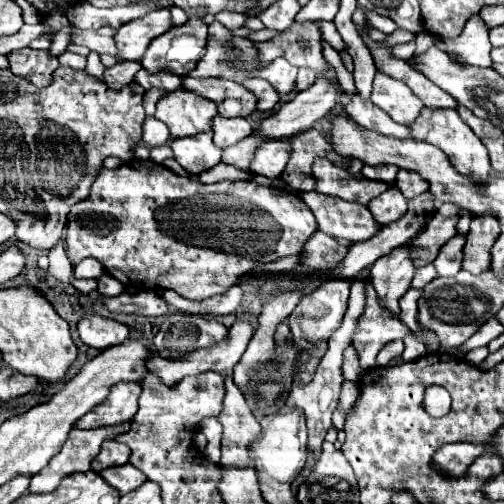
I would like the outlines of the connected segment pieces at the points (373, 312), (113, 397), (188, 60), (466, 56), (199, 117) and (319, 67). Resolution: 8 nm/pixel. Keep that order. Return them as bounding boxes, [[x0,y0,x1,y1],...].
[[352,282,410,370],[76,382,140,428],[142,14,208,76],[436,14,492,66],[154,90,216,138],[256,24,324,72]]

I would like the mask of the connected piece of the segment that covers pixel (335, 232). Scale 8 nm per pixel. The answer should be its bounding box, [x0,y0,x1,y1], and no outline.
[300,192,378,242]

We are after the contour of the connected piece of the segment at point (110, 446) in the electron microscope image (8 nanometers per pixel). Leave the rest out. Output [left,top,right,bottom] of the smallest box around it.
[92,440,130,472]

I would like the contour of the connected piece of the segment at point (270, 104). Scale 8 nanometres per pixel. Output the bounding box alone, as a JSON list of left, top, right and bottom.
[244,78,280,110]

